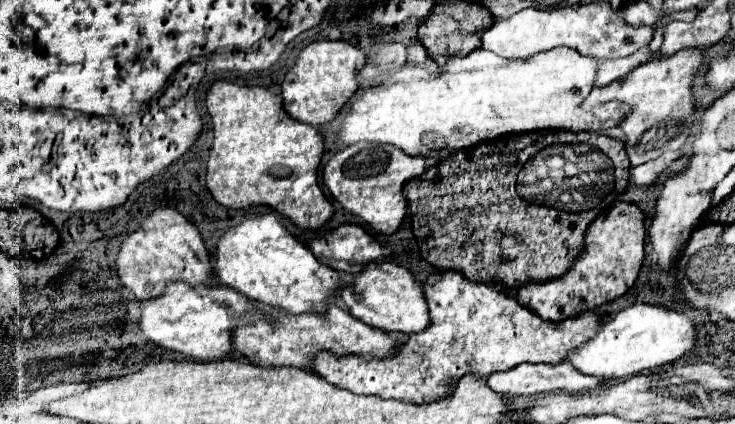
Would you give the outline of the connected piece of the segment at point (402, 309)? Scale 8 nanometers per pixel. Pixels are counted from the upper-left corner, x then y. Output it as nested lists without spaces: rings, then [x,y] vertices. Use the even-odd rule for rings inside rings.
[[[371,262],[363,272],[355,274],[353,286],[341,290],[339,300],[355,318],[385,332],[417,334],[429,328],[429,308],[425,294],[421,292],[421,282],[415,280],[411,270],[395,262]]]

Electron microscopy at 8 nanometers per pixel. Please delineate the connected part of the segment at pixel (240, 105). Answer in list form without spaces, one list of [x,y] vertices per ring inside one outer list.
[[[215,82],[207,92],[207,110],[213,118],[213,148],[207,164],[207,188],[213,198],[229,210],[249,210],[257,206],[269,206],[289,218],[301,230],[319,230],[325,226],[335,210],[325,198],[317,182],[317,170],[323,158],[323,136],[315,126],[289,118],[281,104],[281,96],[259,88],[239,86],[231,82]]]

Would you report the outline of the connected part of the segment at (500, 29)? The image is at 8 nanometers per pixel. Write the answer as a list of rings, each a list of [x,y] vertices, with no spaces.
[[[591,2],[551,10],[525,8],[511,18],[495,20],[495,24],[485,30],[481,48],[491,50],[503,58],[529,58],[537,52],[545,52],[555,46],[569,46],[585,56],[595,58],[623,58],[647,46],[651,38],[653,28],[633,28],[625,24],[623,6],[619,10],[613,10],[611,2]]]

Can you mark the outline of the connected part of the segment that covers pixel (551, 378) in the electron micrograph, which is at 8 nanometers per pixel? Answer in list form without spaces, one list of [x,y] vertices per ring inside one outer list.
[[[569,362],[551,366],[551,364],[519,364],[513,370],[507,372],[495,372],[487,378],[487,384],[491,390],[505,394],[505,396],[533,396],[533,394],[543,394],[543,392],[569,392],[569,394],[577,394],[577,392],[585,392],[585,390],[593,390],[601,384],[603,380],[597,376],[589,376],[583,372],[577,372],[577,368],[573,368]]]

